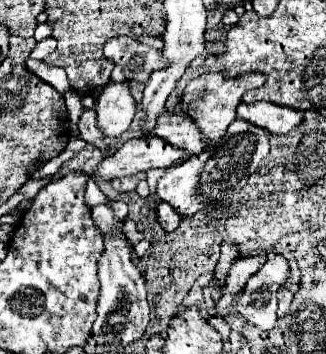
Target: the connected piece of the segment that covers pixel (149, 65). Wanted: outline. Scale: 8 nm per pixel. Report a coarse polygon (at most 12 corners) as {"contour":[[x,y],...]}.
{"contour":[[118,36],[104,56],[126,80],[146,82],[162,64],[162,38]]}

